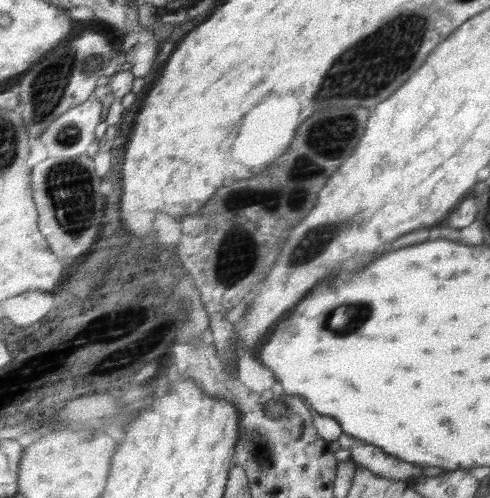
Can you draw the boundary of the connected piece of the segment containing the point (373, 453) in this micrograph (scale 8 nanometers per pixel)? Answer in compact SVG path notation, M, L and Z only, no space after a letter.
M357 440L351 448L351 460L357 466L364 466L373 474L382 478L409 481L423 478L423 466L400 460L397 456L383 452L374 445Z

